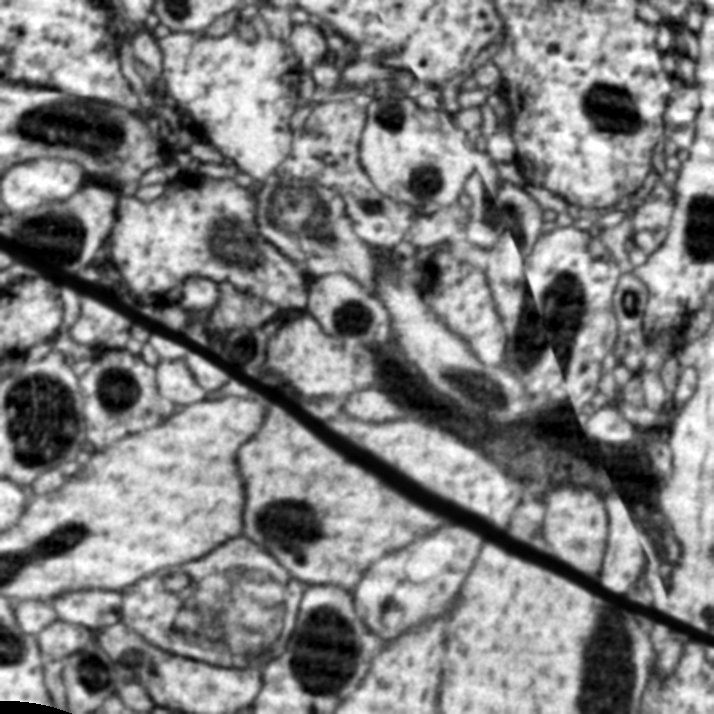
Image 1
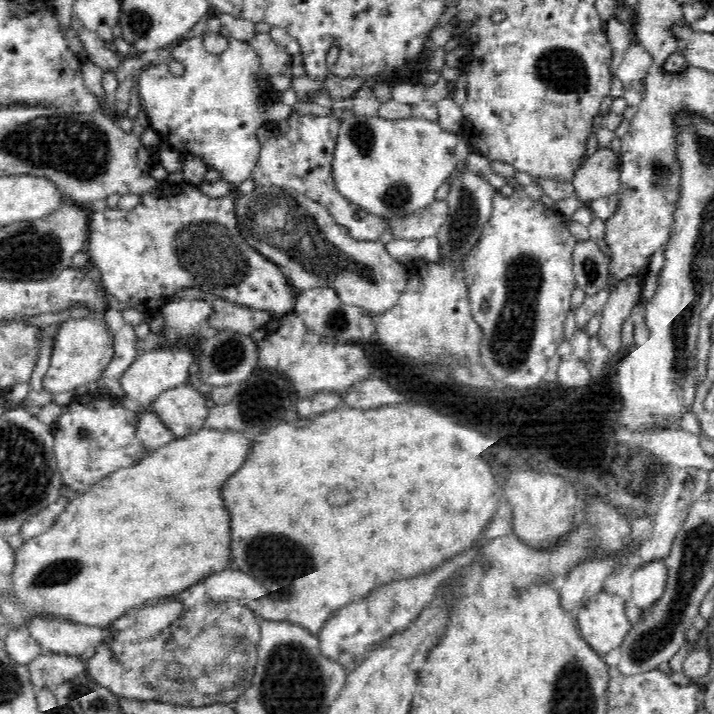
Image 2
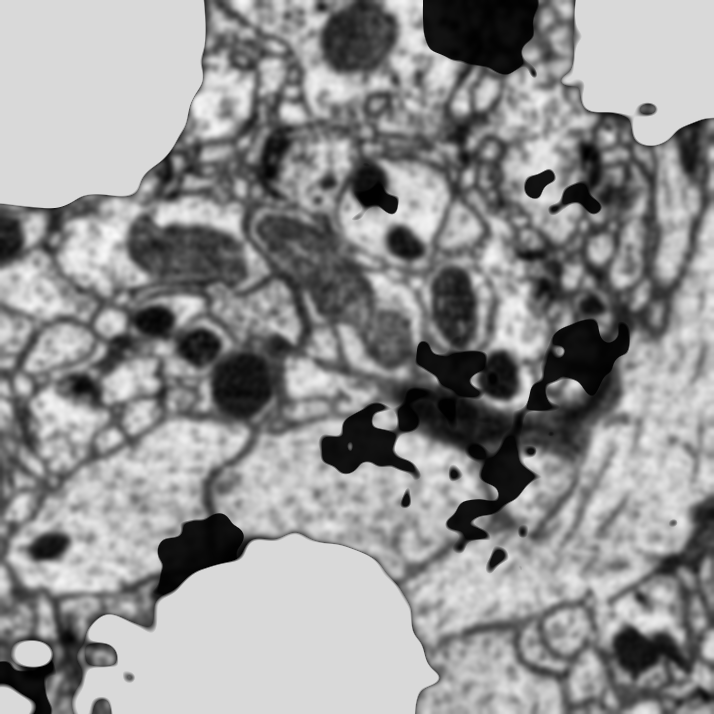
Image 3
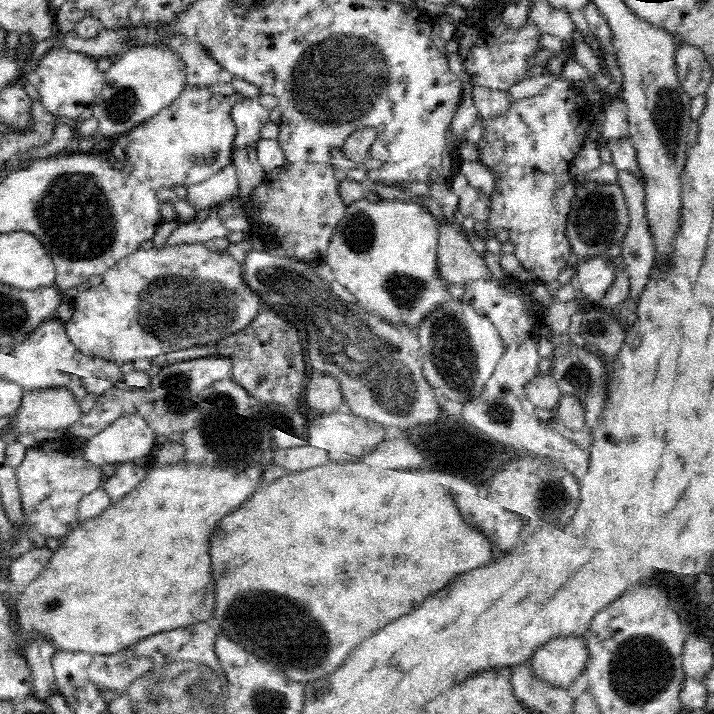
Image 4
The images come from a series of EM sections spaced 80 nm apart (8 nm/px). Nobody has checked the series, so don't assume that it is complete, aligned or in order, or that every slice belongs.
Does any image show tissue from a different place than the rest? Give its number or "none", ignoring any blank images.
none

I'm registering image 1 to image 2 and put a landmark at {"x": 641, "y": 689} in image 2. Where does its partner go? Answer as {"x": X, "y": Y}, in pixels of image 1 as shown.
{"x": 675, "y": 663}

